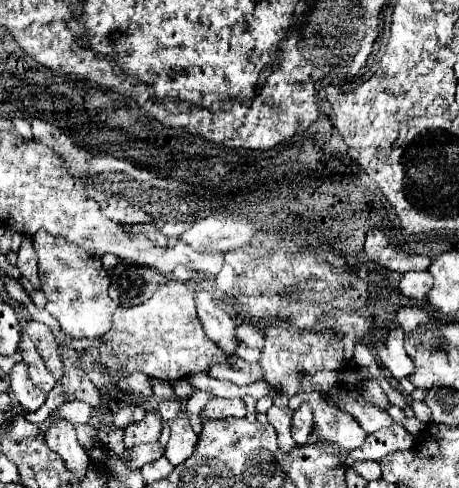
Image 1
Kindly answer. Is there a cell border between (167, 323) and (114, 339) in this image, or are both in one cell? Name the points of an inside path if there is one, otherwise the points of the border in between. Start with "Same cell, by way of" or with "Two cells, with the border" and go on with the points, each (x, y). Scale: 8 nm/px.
Same cell, by way of (158, 334)

